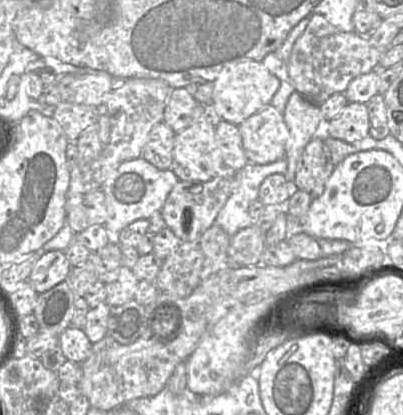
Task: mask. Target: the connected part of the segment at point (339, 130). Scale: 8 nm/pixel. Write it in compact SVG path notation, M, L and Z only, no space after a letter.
M348 102L340 114L323 124L323 136L347 143L360 141L369 136L369 117L364 103Z

